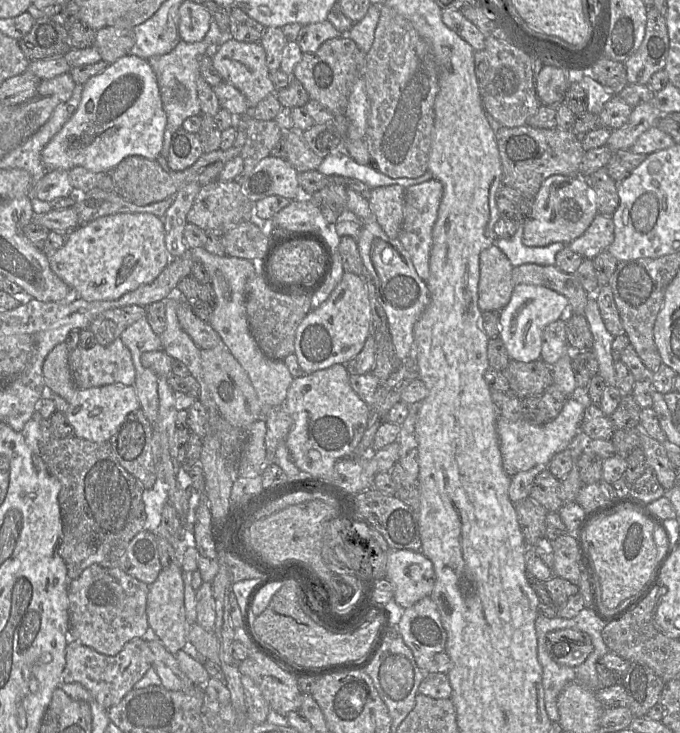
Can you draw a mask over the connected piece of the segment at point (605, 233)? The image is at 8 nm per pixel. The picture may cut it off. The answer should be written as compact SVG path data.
M598 213L587 230L568 244L568 247L584 259L594 259L608 249L614 241L614 222L612 216Z

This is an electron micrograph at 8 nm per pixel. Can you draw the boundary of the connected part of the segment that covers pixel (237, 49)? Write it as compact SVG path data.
M230 38L219 46L211 59L223 82L234 86L245 96L250 111L266 96L276 93L266 65L266 53L259 42L240 42Z

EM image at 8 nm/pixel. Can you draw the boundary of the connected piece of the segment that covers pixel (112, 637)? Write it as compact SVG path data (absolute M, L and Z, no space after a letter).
M98 564L87 567L82 574L69 582L69 641L80 642L106 656L116 656L126 643L134 638L146 638L150 627L146 614L149 586L128 575L119 567L104 568Z

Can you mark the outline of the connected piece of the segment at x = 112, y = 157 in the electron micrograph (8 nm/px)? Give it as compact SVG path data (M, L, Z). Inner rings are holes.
M126 55L88 79L77 110L45 146L41 160L46 172L81 166L92 172L110 173L128 156L156 159L166 123L157 78L149 61Z

